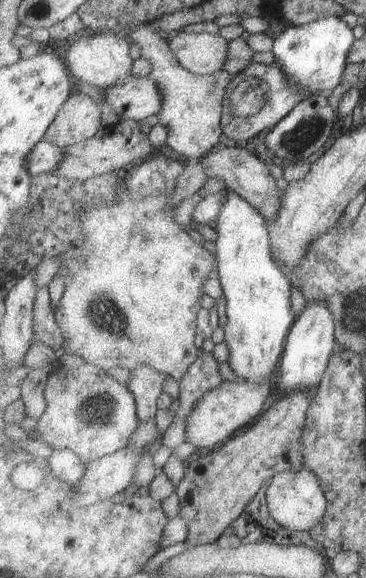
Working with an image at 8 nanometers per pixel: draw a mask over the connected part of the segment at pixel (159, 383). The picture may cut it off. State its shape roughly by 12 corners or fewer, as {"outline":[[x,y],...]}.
{"outline":[[140,365],[126,384],[139,421],[162,413],[159,397],[169,375]]}

